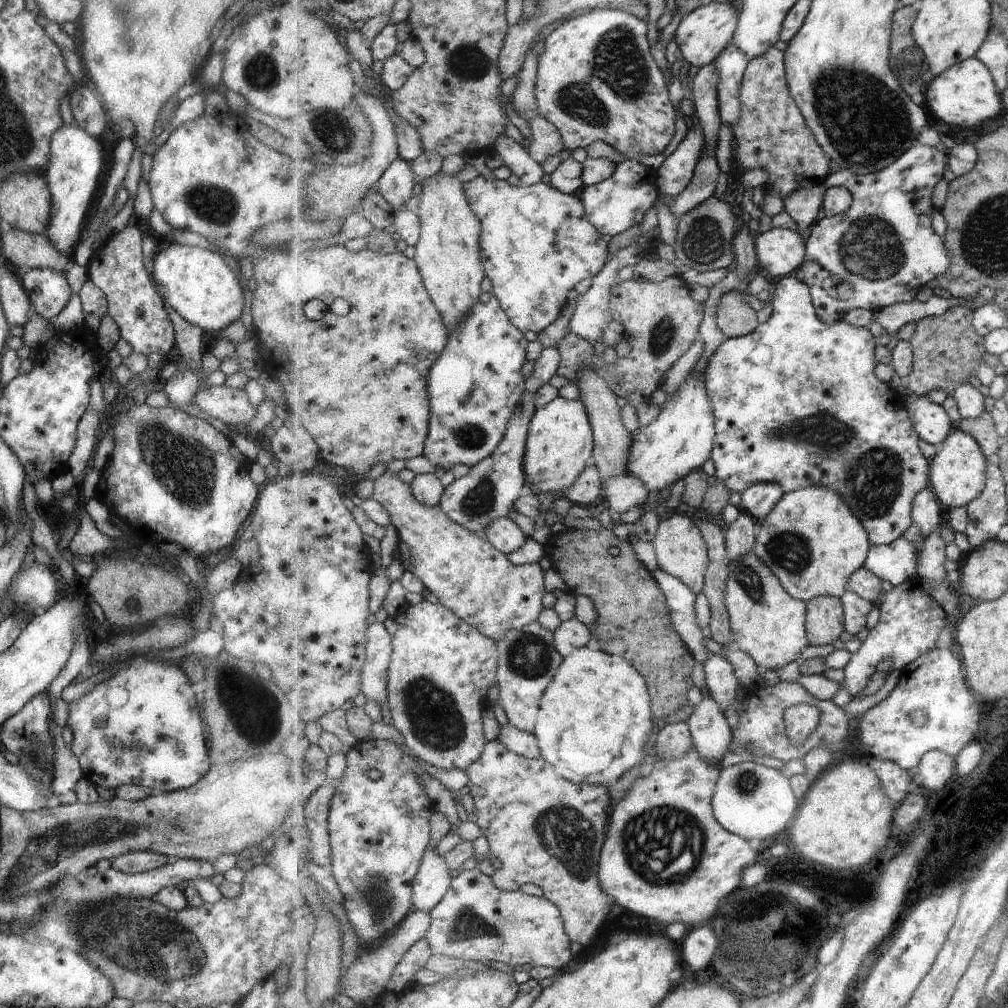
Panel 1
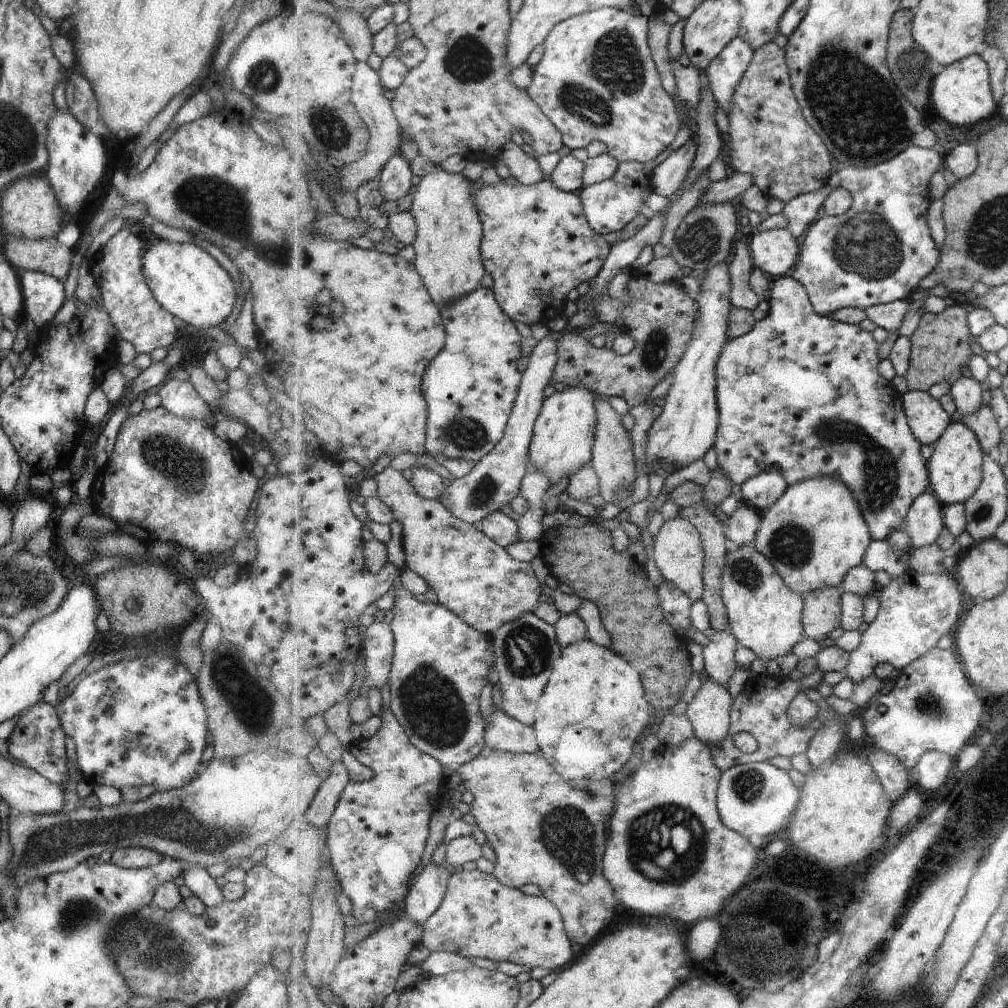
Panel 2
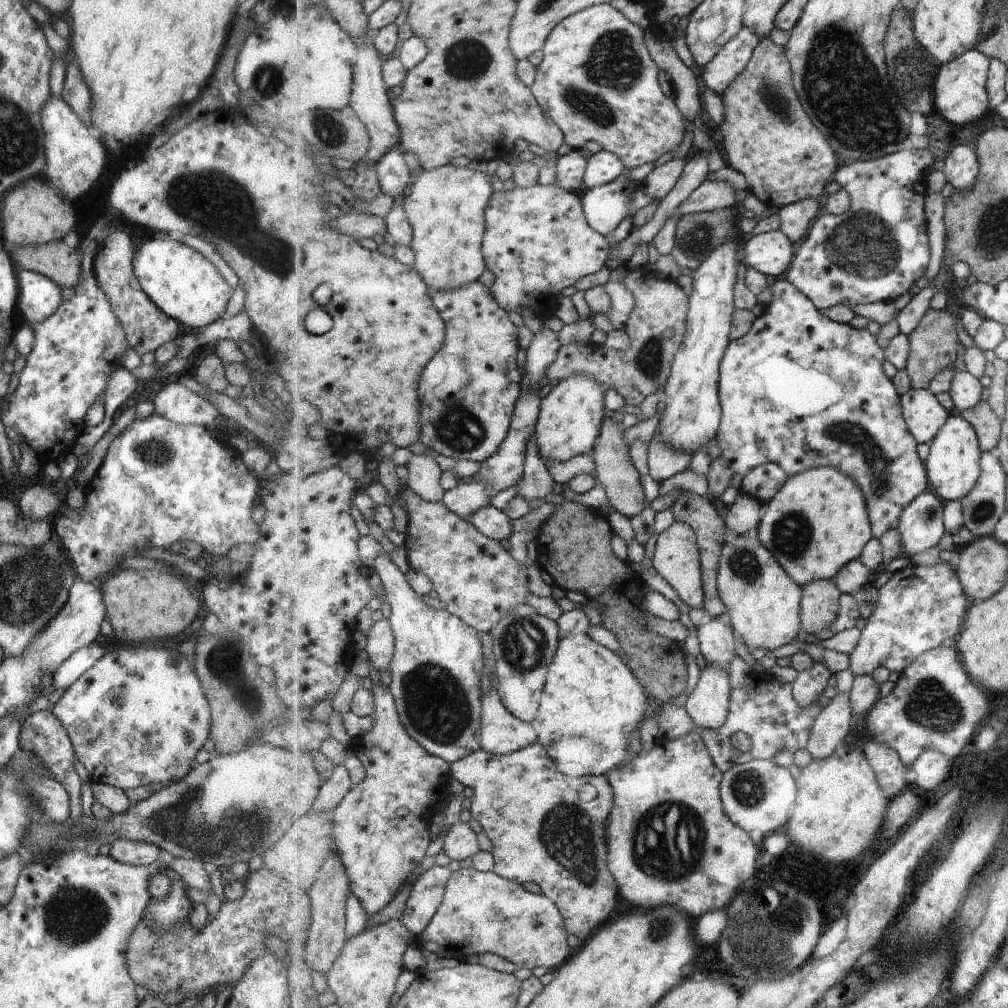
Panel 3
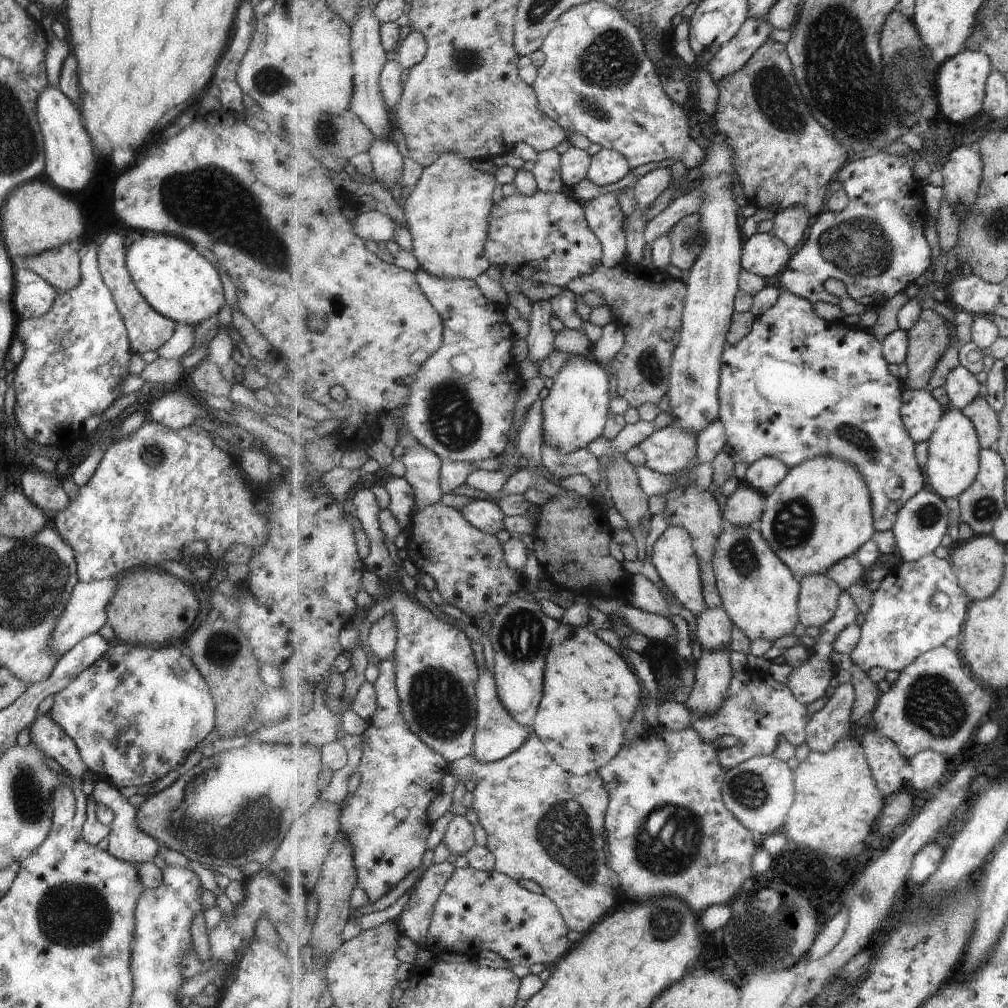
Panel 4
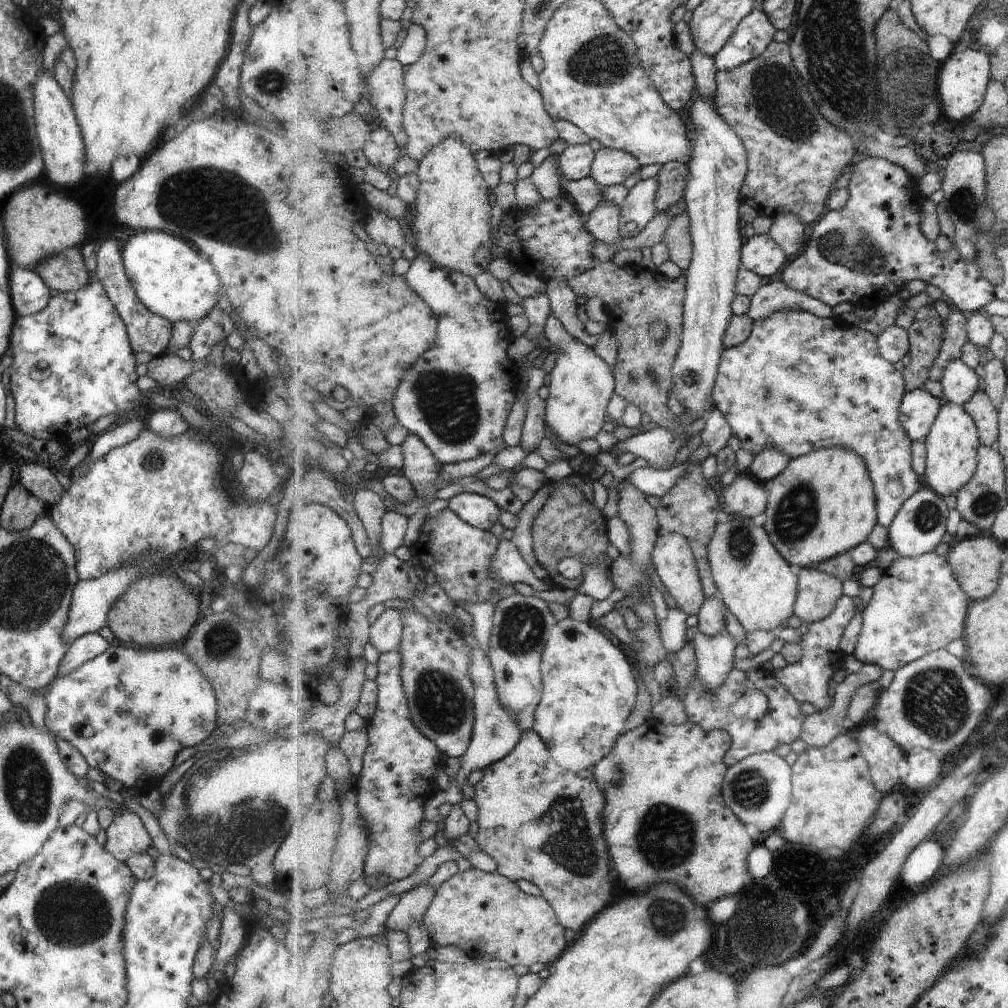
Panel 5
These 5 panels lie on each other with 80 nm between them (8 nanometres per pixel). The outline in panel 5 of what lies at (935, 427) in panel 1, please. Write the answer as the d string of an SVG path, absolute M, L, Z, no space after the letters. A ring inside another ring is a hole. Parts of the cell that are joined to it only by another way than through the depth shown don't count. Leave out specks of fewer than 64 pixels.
M924 388L906 392L902 400L901 421L911 440L926 440L942 405L943 402Z

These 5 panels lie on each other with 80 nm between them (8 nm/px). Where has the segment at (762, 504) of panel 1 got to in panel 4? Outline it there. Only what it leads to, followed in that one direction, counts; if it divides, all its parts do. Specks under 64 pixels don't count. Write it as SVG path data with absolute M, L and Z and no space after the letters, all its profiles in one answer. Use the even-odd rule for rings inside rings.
M763 457L749 466L744 481L764 495L771 494L789 474L790 468L778 458Z

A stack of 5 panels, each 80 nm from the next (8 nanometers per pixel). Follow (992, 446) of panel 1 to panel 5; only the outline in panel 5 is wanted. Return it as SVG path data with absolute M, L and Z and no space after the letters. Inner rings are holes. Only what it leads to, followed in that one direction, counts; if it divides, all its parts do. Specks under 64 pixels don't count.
M977 391L977 394L963 407L974 418L978 426L981 444L989 447L998 442L999 412L993 406L989 395L985 391Z

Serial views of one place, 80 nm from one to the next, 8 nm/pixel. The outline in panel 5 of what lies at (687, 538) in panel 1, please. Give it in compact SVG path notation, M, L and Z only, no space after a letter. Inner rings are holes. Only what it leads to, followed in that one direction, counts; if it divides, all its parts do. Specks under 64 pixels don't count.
M661 531L658 542L655 545L652 564L656 574L677 602L679 608L688 615L698 615L707 598L703 590L698 562L695 560L690 540L687 540L680 532Z

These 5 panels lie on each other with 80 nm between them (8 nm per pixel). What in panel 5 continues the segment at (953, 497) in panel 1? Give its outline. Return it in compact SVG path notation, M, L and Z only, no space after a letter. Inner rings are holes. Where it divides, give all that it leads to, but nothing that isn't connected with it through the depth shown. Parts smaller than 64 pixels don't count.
M945 402L925 441L928 452L926 481L942 497L957 494L971 482L978 469L978 448L981 446L978 426L964 407Z

